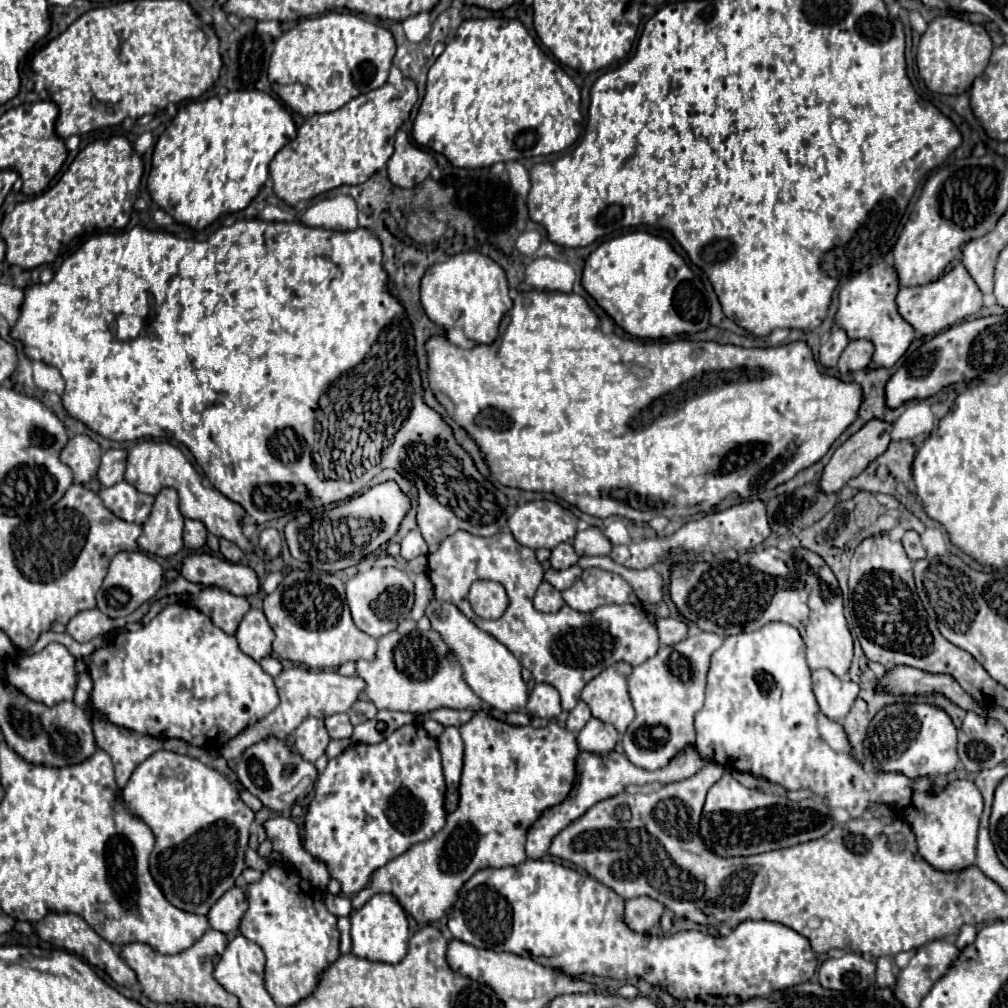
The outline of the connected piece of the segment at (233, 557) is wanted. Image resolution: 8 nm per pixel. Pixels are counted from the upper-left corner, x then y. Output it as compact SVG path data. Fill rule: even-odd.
M220 538L220 552L222 552L222 556L224 556L226 560L230 560L230 562L240 562L240 558L244 556L244 552L242 552L234 542L230 542L230 540L226 540L226 538Z

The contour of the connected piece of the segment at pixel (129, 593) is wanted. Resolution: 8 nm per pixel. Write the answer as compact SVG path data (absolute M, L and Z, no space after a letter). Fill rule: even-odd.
M118 552L110 562L100 592L96 594L96 608L108 618L124 618L132 614L138 606L156 596L156 592L162 586L162 574L162 566L142 552Z

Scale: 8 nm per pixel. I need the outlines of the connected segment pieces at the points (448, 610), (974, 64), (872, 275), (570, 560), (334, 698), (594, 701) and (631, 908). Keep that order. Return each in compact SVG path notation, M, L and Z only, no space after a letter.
M432 600L430 606L426 608L426 616L430 618L432 628L442 634L444 642L450 646L450 650L460 660L462 670L464 670L464 680L474 690L474 694L478 694L492 708L498 708L502 712L522 712L522 710L526 710L528 688L526 688L526 682L520 676L522 666L510 654L510 650L506 646L502 646L494 636L482 632L456 606L452 606L448 602Z
M938 16L928 24L928 30L922 34L916 54L916 64L922 80L932 92L938 94L964 94L974 78L978 78L988 66L992 54L992 40L984 26L966 22L958 16Z
M878 262L874 266L860 272L860 274L854 275L852 279L848 280L842 288L840 288L840 308L838 308L838 314L836 314L836 324L846 330L848 338L850 340L858 340L858 338L866 338L870 340L876 350L874 350L874 364L876 366L884 366L884 368L890 368L896 364L896 360L908 350L910 342L914 340L914 328L898 314L898 308L896 308L896 294L898 294L898 288L900 288L900 282L898 282L898 276L896 276L896 270L894 266L886 264L886 262Z
M564 542L564 544L558 544L554 550L552 550L552 556L550 556L550 564L552 568L556 570L564 570L564 568L570 568L578 562L578 554L574 552L572 544Z
M302 666L282 670L274 678L274 682L276 682L276 688L278 688L278 694L280 694L280 704L264 720L258 720L254 726L246 728L242 734L238 734L236 738L232 738L228 744L222 746L222 756L226 760L238 758L242 754L242 750L260 742L266 736L286 738L308 716L328 718L328 716L338 714L338 712L348 712L352 708L352 704L358 700L358 696L364 692L364 680L360 680L360 676L350 678L350 676L338 674L336 670L308 670L308 668L302 668Z
M616 662L592 678L582 690L582 700L590 706L592 716L612 724L620 734L624 734L634 720L634 708L626 686L630 672L630 664Z
M638 896L638 898L630 898L626 902L624 918L632 930L648 932L660 922L662 912L664 912L664 906L660 902L648 898L648 896Z

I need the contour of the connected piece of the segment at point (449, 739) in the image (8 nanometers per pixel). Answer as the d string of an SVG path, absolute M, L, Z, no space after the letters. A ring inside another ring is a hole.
M448 726L444 730L444 734L438 738L438 744L440 744L446 788L452 790L452 792L446 792L446 812L450 814L458 804L458 786L460 786L460 774L462 774L464 744L462 744L458 728L454 728L454 726Z

